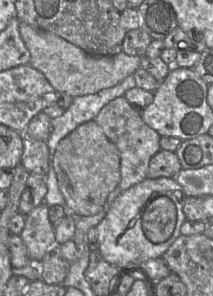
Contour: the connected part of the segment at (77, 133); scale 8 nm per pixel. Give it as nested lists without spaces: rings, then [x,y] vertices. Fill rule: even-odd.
[[[91,120],[78,126],[59,142],[54,153],[54,170],[59,190],[68,209],[77,217],[93,216],[103,209],[109,194],[120,182],[120,152],[116,145],[107,138],[98,123]]]

